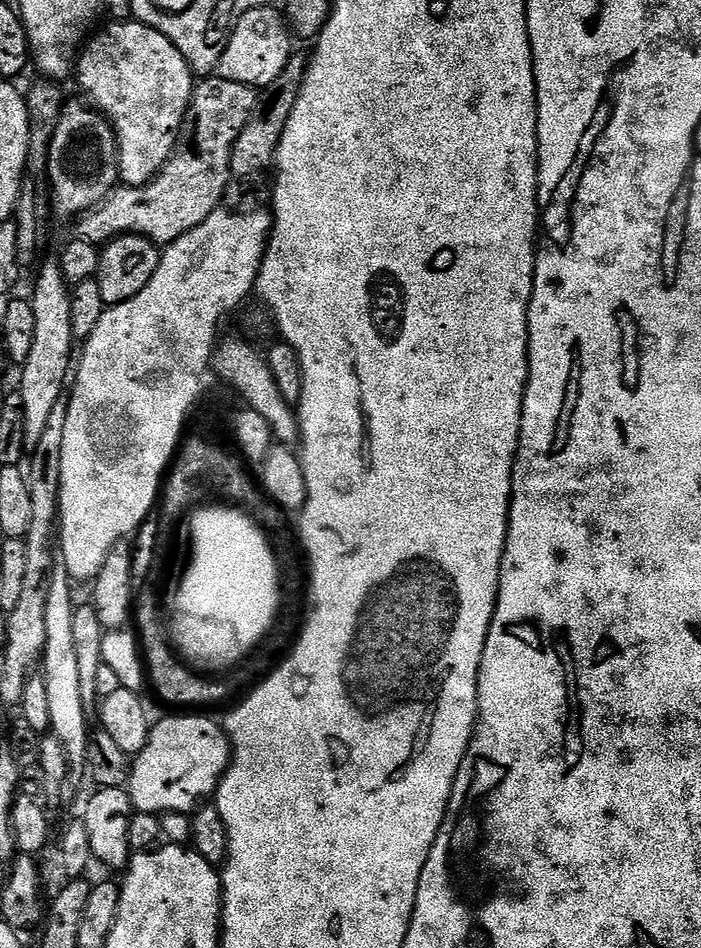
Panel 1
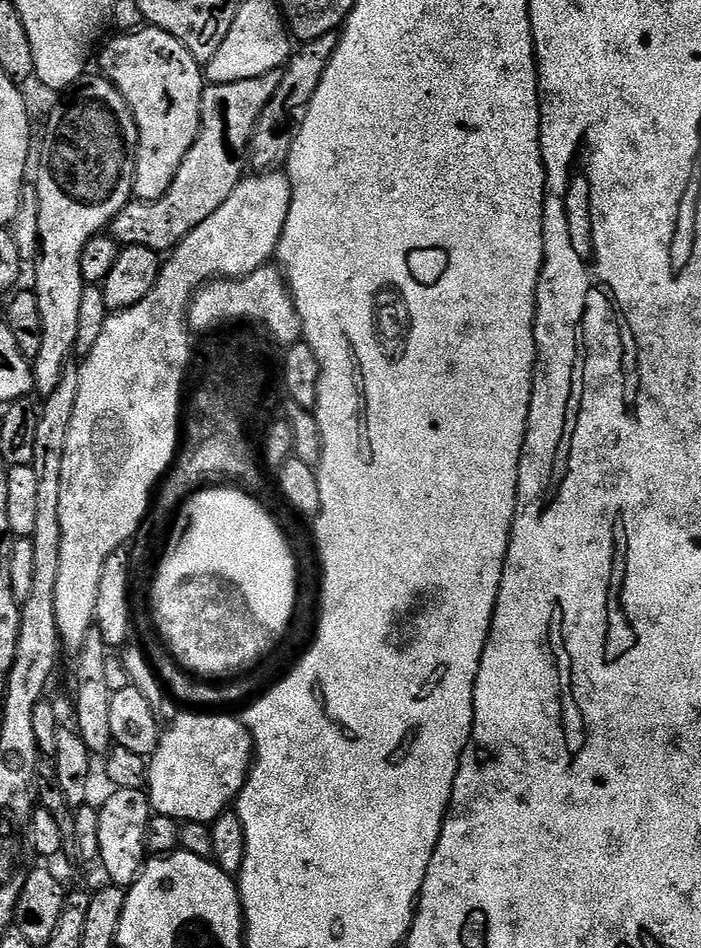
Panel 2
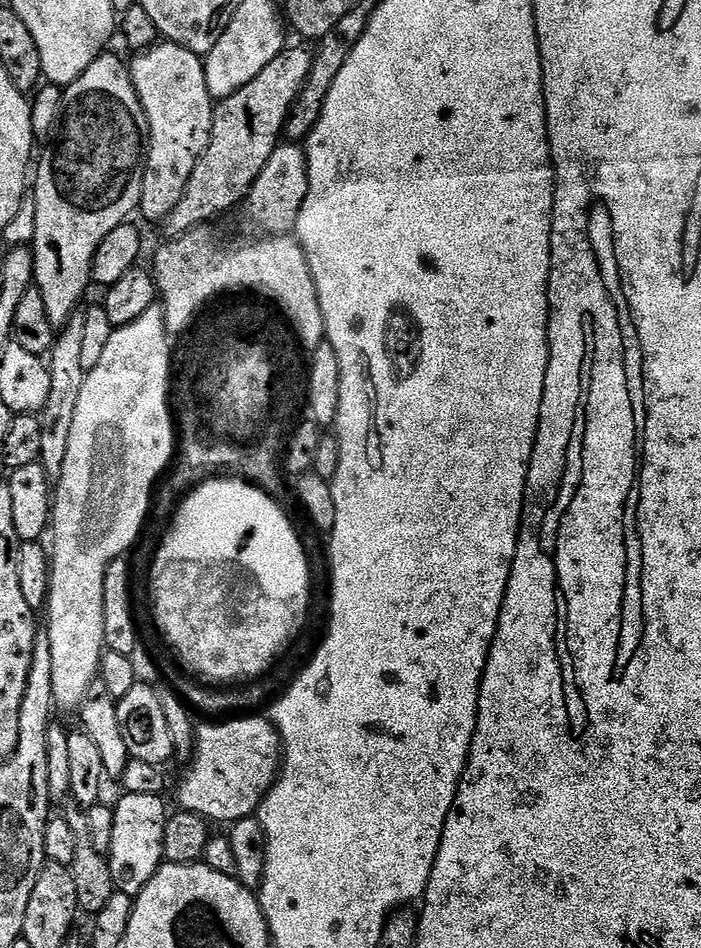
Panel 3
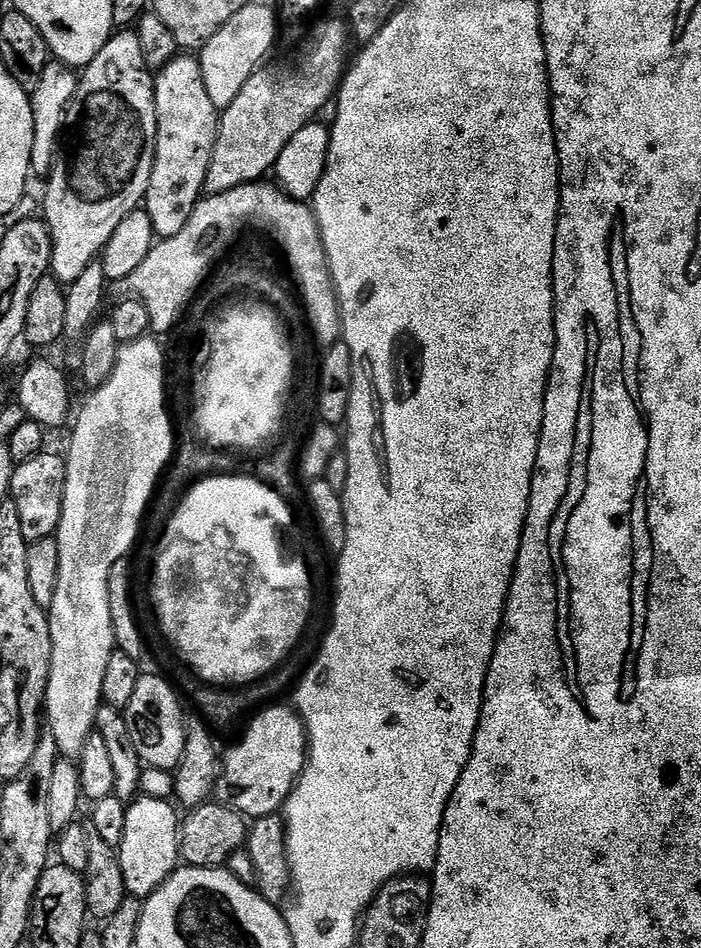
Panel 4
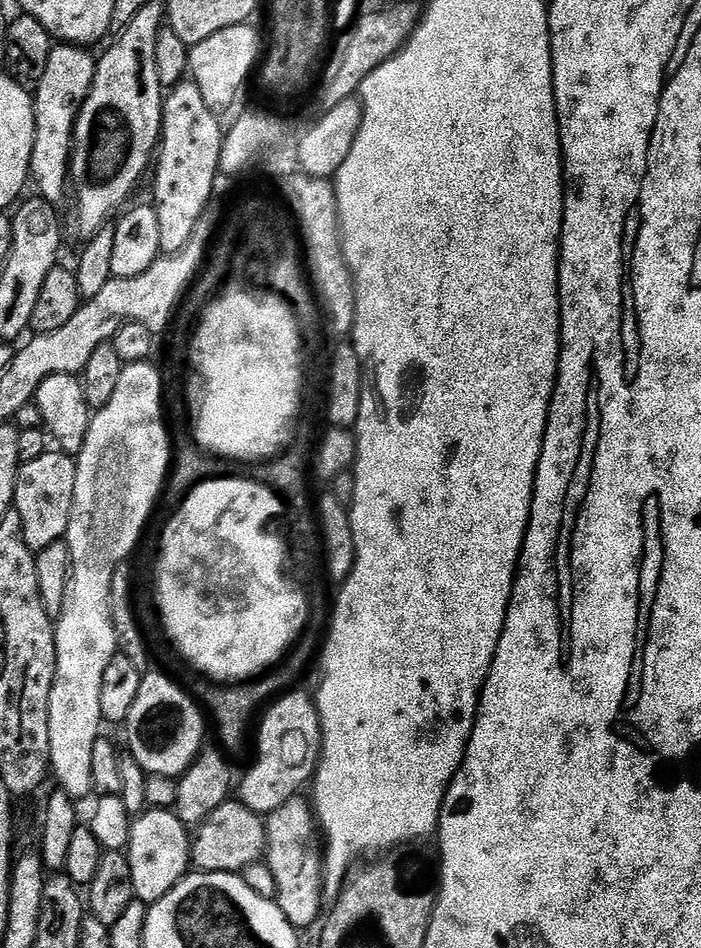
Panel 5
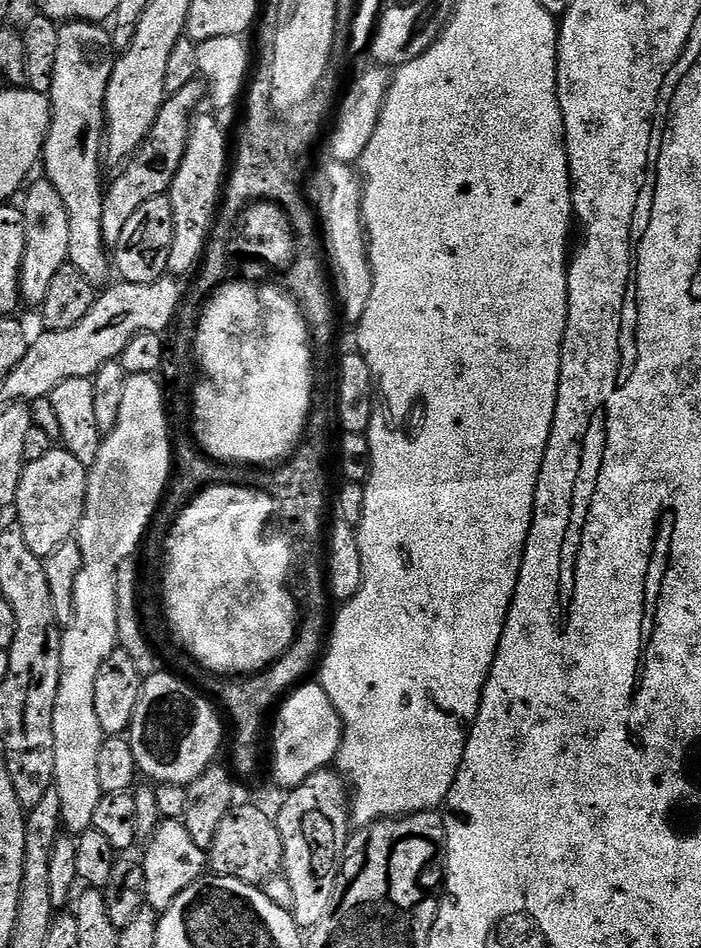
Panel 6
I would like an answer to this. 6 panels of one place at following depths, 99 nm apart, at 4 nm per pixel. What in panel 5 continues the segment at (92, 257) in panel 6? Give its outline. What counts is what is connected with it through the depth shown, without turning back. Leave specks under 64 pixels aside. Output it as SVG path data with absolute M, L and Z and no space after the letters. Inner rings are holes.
M57 43L50 54L50 62L46 62L46 74L42 74L42 82L38 82L34 93L36 133L30 176L34 184L36 180L39 199L57 206L63 205L63 200L70 196L72 127L96 73L97 57L88 52L91 51L84 46Z

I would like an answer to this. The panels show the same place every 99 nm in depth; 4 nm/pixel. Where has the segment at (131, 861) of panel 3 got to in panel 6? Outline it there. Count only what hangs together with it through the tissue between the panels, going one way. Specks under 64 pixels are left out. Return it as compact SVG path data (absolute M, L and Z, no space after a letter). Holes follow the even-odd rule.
M161 819L156 827L156 833L146 841L142 865L145 872L147 907L158 913L163 913L195 880L205 875L208 868L208 854L205 849L197 846L186 831L186 826L180 820Z

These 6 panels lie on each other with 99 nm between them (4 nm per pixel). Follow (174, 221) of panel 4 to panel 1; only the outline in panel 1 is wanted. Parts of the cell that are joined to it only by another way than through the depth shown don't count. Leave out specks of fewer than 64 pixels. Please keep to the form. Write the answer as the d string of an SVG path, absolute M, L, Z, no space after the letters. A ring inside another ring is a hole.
M133 18L127 22L108 22L108 25L83 45L82 51L78 56L78 63L75 65L74 72L78 77L80 75L80 84L88 91L88 96L93 100L93 105L99 106L110 117L116 130L116 144L120 147L120 180L124 184L142 184L152 179L164 163L176 151L176 145L182 135L184 122L188 118L188 107L192 105L192 90L194 87L194 73L192 67L186 62L186 58L178 50L178 46L174 46L174 42L170 42L170 38L166 38L166 34L162 34L156 28L151 28L148 24L141 24L139 20Z

